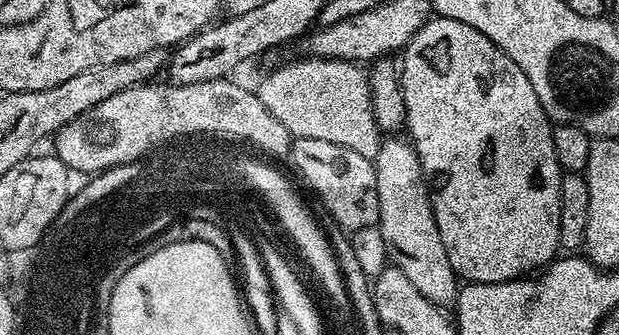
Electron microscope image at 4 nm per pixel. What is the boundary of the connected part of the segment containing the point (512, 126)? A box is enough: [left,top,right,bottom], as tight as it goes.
[401,16,563,283]

